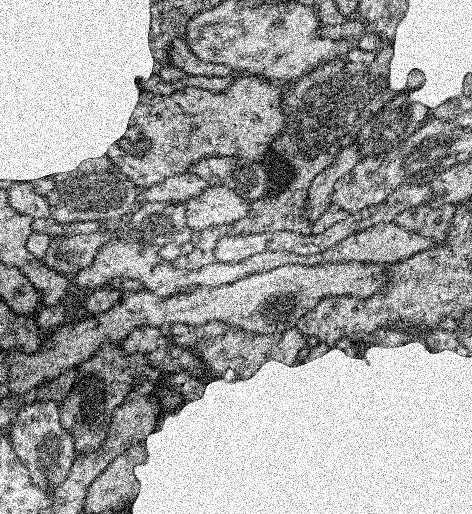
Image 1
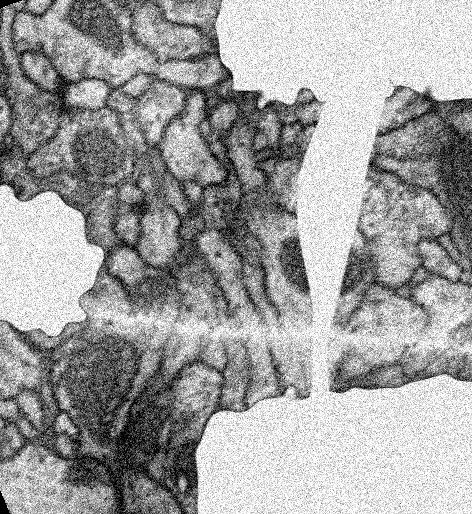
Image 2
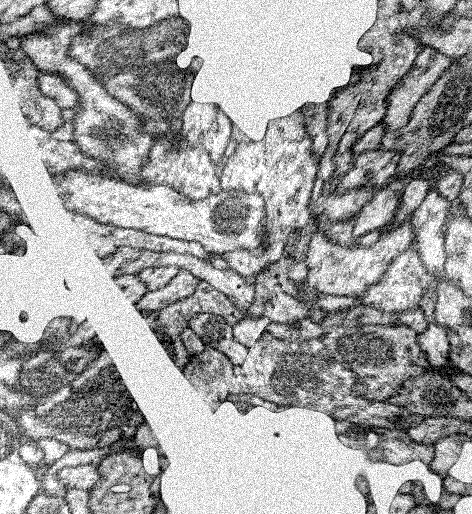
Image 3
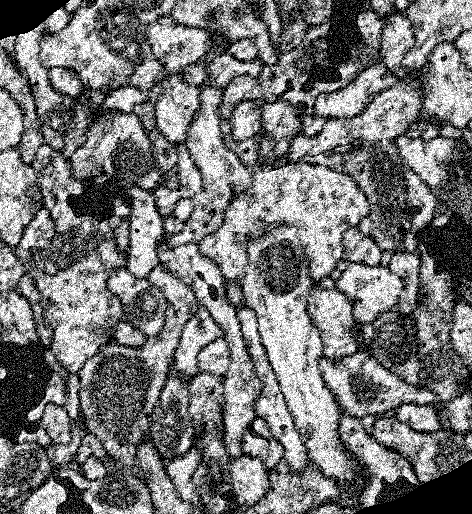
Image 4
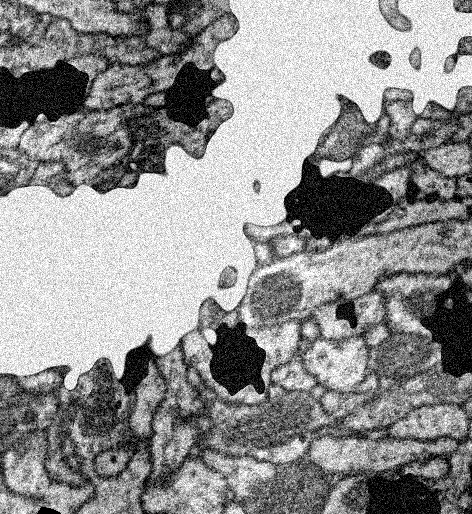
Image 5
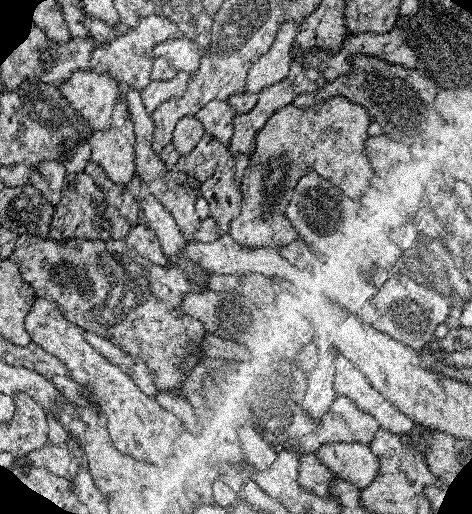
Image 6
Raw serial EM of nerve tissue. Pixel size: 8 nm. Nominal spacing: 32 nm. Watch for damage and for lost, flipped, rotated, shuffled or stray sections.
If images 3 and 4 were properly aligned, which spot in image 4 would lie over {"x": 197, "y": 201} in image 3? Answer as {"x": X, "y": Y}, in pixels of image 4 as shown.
{"x": 303, "y": 309}

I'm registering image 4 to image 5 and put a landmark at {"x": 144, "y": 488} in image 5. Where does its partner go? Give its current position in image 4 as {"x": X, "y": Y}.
{"x": 434, "y": 55}

